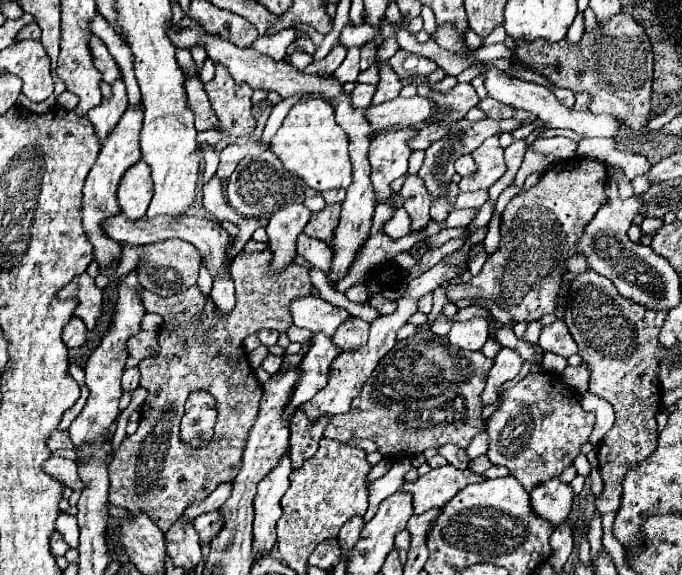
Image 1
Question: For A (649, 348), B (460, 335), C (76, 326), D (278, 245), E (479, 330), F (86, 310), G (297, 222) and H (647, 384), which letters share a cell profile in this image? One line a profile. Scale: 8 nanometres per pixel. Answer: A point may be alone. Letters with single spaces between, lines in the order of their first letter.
A H
B E
C
D G
F

